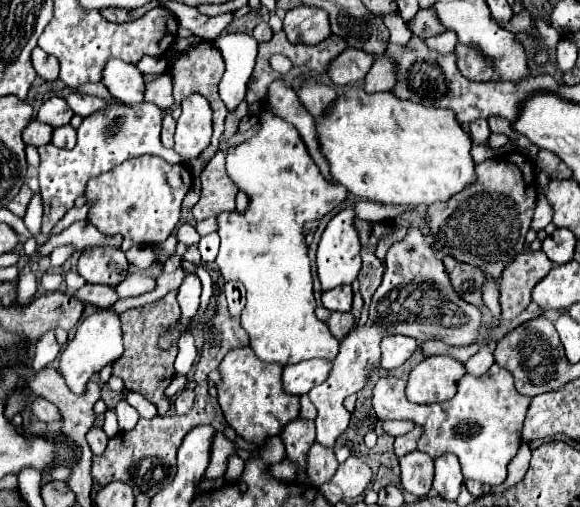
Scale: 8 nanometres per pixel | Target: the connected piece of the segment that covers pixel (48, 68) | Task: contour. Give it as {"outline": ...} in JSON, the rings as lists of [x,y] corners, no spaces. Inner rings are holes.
{"outline":[[[35,49],[33,51],[33,67],[37,71],[39,77],[43,77],[45,81],[55,81],[59,77],[59,63],[53,55],[45,53],[43,49]]]}

